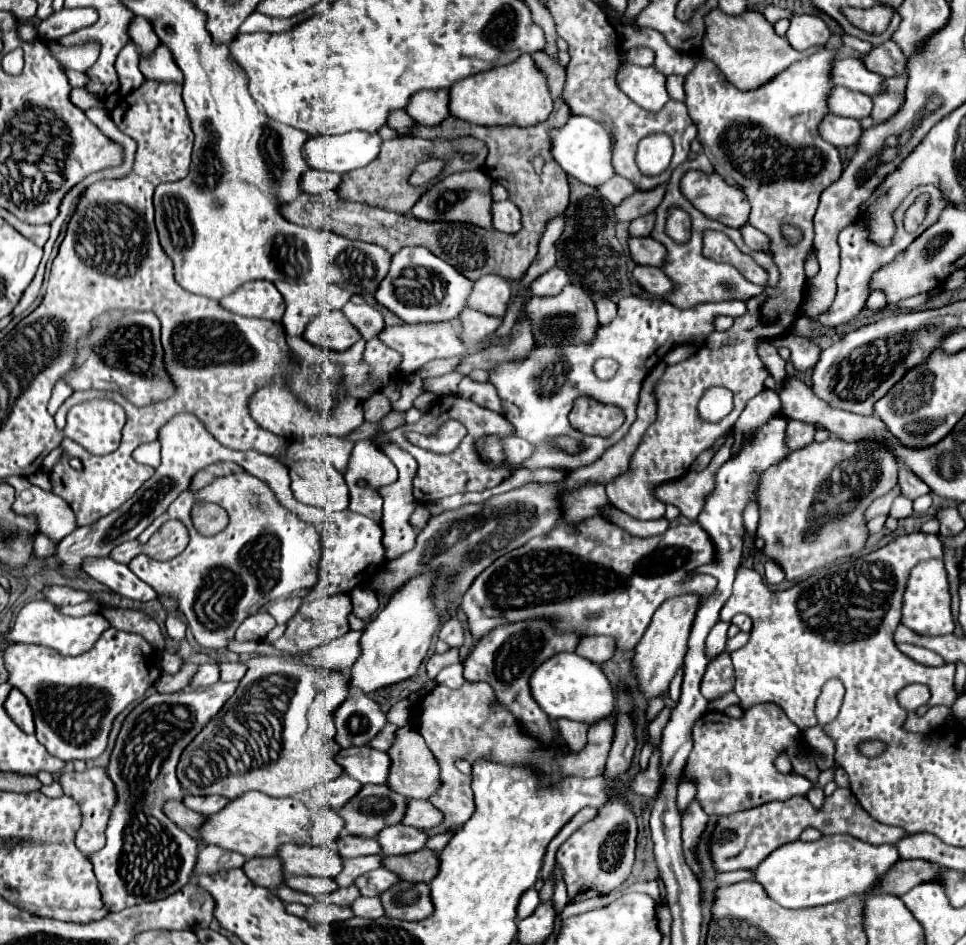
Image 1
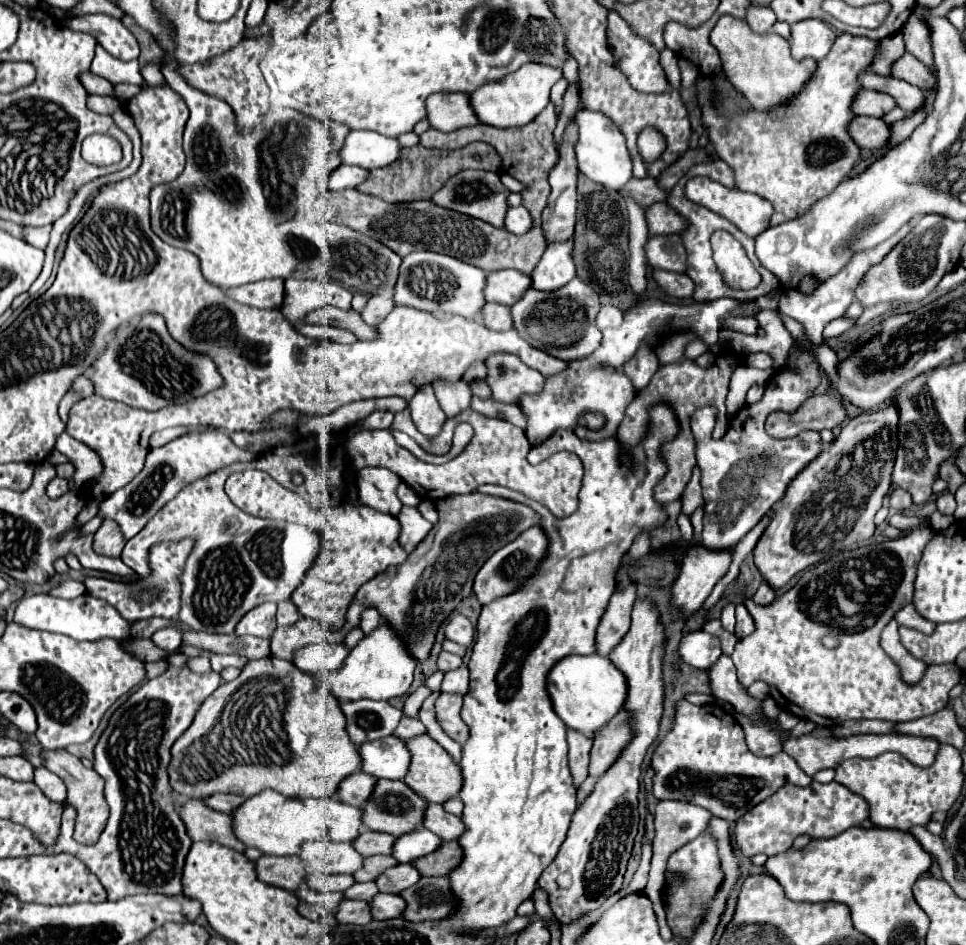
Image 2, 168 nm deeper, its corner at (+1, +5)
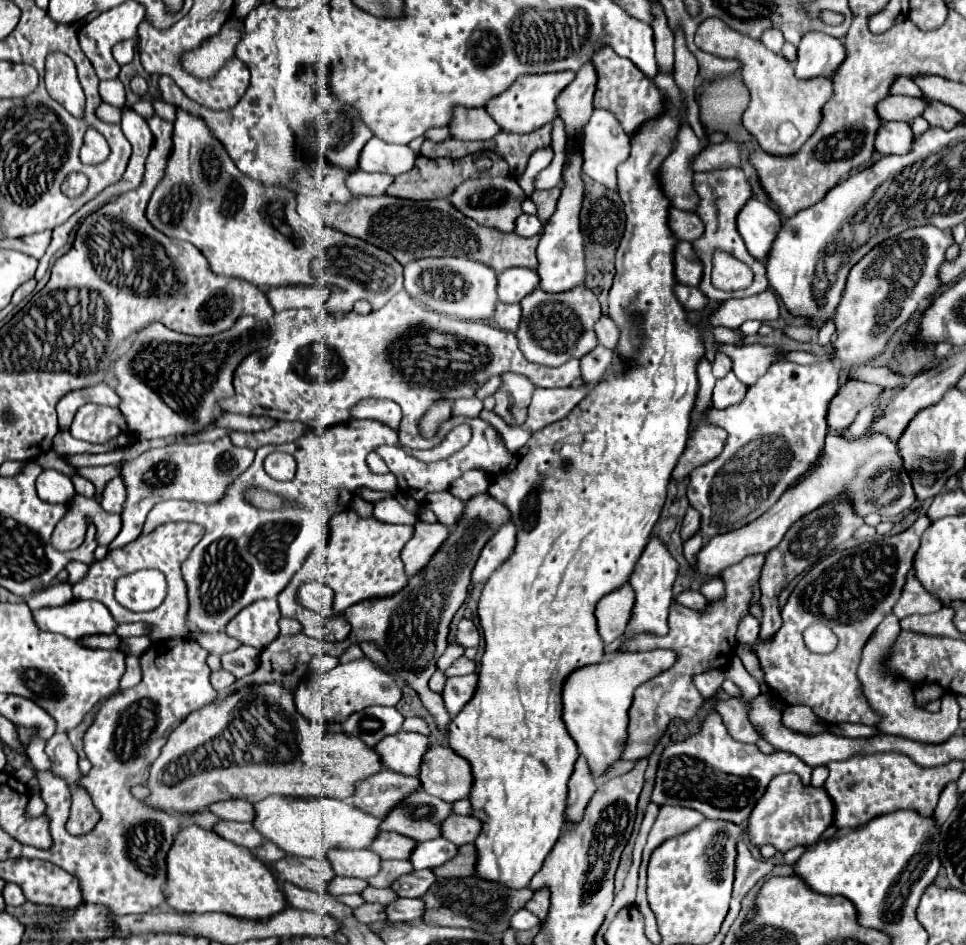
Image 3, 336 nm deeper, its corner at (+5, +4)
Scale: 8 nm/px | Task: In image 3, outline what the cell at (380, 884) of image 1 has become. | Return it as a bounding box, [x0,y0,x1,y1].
[390,870,436,898]

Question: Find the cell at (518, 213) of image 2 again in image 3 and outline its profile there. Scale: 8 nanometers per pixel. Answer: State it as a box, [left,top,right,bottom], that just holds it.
[516,214,542,236]

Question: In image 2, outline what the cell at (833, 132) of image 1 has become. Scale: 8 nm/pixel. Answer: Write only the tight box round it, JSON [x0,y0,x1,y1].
[850,117,892,151]

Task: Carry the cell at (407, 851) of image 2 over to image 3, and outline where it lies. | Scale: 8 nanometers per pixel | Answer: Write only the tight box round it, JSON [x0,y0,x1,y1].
[412,838,456,870]

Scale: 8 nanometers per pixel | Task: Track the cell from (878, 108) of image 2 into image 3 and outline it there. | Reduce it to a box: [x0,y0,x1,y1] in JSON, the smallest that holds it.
[878,96,924,122]

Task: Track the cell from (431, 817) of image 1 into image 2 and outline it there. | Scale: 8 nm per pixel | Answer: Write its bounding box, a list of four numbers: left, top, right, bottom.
[424,803,466,841]

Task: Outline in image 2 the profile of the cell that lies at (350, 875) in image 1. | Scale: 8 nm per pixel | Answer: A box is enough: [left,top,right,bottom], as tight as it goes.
[354,855,398,881]

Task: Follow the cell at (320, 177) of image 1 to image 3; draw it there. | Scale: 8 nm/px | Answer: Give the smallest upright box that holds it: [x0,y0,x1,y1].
[346,168,392,196]

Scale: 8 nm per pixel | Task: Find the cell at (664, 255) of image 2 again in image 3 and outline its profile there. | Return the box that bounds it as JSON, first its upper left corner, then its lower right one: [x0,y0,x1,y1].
[674,242,702,286]

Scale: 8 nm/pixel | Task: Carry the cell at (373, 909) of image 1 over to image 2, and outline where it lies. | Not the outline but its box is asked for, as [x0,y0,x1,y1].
[372,893,406,921]

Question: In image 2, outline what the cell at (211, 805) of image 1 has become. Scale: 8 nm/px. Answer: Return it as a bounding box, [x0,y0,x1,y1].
[206,793,246,813]

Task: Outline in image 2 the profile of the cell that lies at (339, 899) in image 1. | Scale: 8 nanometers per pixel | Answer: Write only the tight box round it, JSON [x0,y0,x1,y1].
[344,883,378,901]

